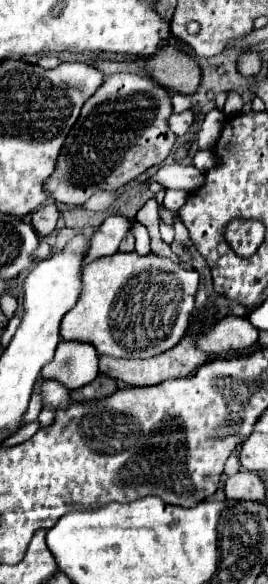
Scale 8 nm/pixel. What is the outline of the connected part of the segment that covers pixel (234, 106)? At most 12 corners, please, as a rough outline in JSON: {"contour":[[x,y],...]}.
{"contour":[[230,91],[224,105],[228,117],[240,113],[244,101],[238,93]]}

